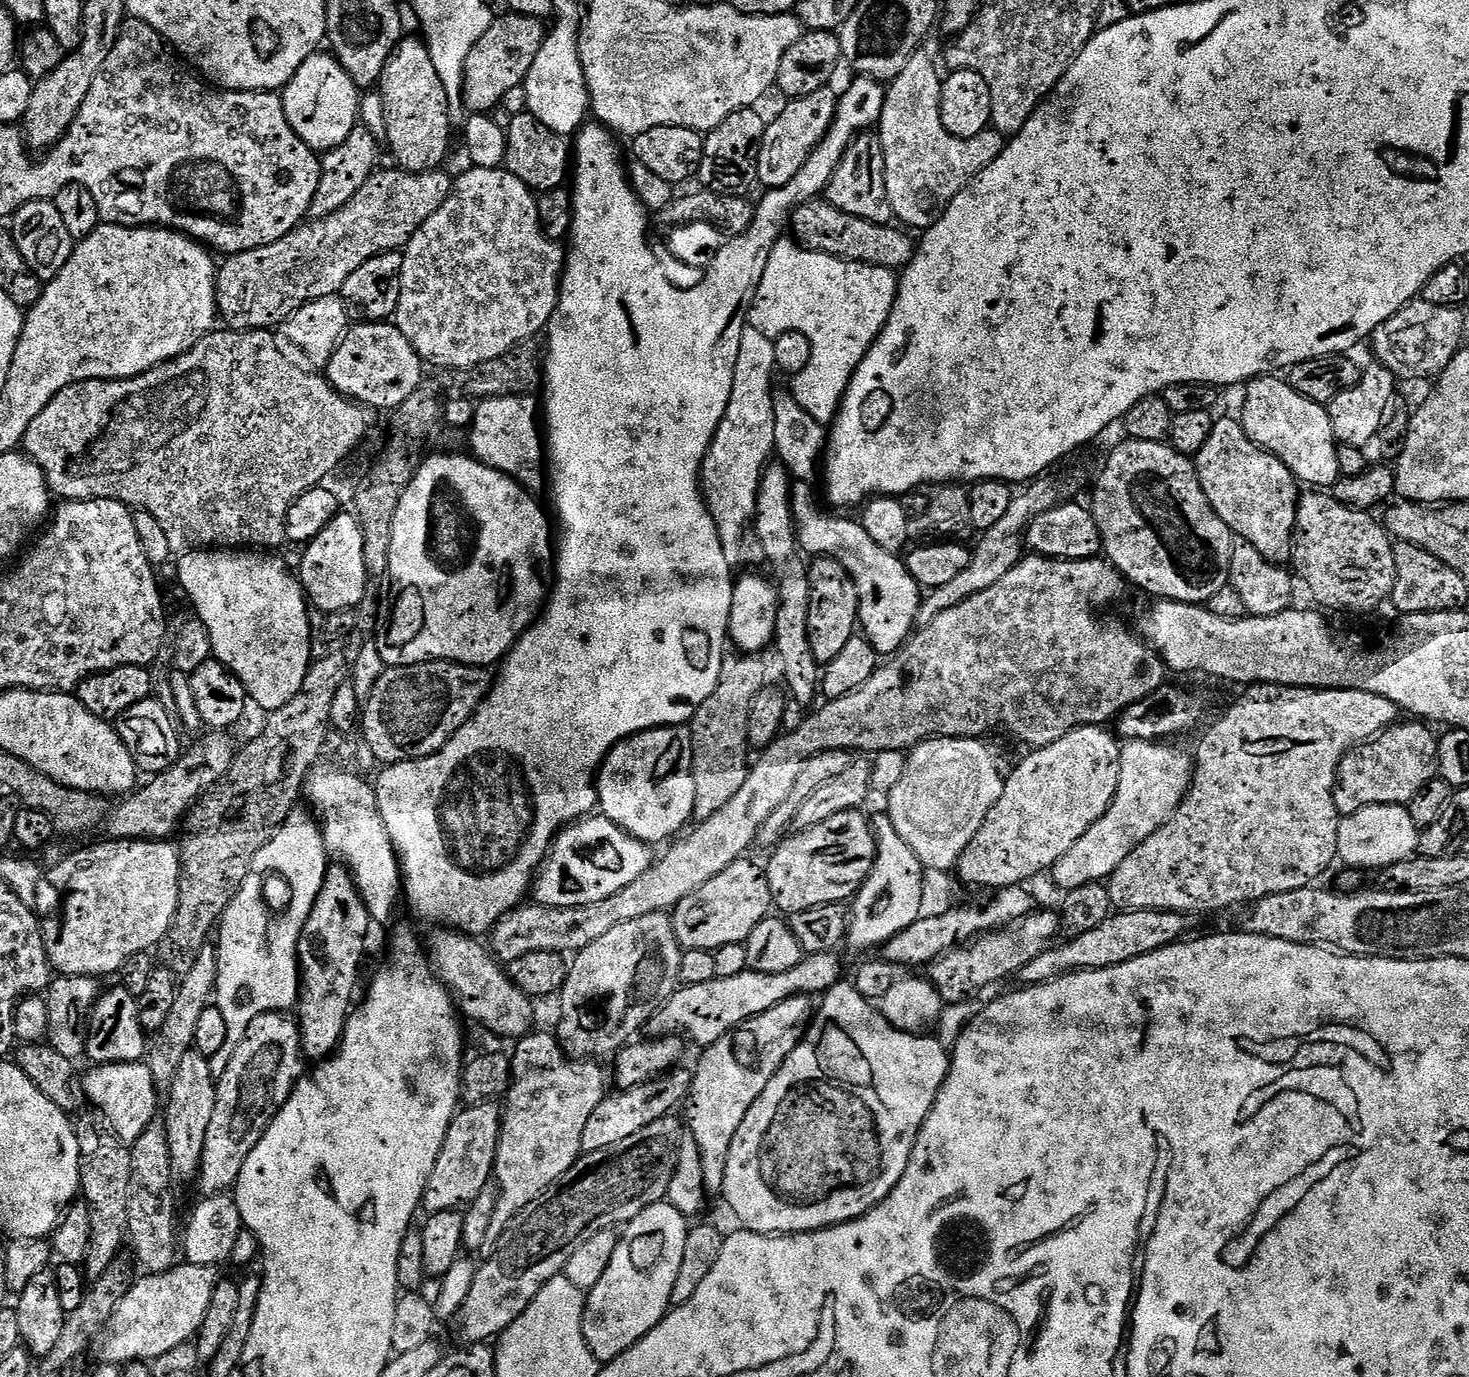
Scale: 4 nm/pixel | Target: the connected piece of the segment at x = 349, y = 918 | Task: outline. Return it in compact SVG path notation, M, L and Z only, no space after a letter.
M329 863L328 873L314 902L314 910L310 910L310 918L298 942L300 1047L309 1061L327 1060L340 1047L340 1039L344 1036L344 1028L354 1008L352 995L356 992L356 979L360 976L360 963L364 960L368 924L368 905L356 889L356 879L343 864Z

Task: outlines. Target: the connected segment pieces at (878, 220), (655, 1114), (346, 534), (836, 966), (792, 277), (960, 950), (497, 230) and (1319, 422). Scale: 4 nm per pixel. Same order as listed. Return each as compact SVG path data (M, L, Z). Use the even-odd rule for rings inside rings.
M860 134L846 150L838 170L830 178L826 189L829 204L838 206L845 214L854 214L854 218L866 218L875 224L893 223L892 207L886 198L886 162L882 154L880 137L876 134Z
M677 1066L663 1076L654 1080L647 1080L633 1088L622 1088L605 1095L602 1102L598 1102L598 1110L590 1114L586 1127L582 1129L581 1153L594 1150L606 1150L606 1146L615 1146L616 1143L638 1134L638 1130L646 1130L650 1122L658 1122L658 1118L675 1113L676 1107L683 1105L688 1098L688 1091L692 1085L692 1072Z
M355 515L336 516L334 522L330 522L330 526L326 526L326 530L322 530L322 534L318 534L318 538L314 538L303 552L304 557L300 560L300 568L298 567L298 579L311 607L321 608L324 614L356 610L366 594L367 572L363 557L363 534Z
M835 951L809 953L794 969L783 971L782 974L762 974L761 972L749 972L747 970L734 974L734 978L716 978L704 982L702 985L686 985L677 987L676 993L671 996L665 1004L652 1015L646 1028L653 1037L677 1035L685 1041L707 1046L718 1042L727 1032L733 1032L742 1022L770 1010L770 1006L778 1006L786 998L794 996L811 996L814 994L823 995L829 992L835 984L841 983L840 960L836 957Z
M782 238L770 250L770 262L766 262L766 270L762 270L762 278L756 287L756 293L752 296L750 307L746 312L746 324L754 327L759 333L775 338L786 334L787 332L797 332L798 334L806 334L806 338L810 338L810 366L806 366L806 370L802 370L797 376L791 377L790 391L792 396L797 400L798 405L802 406L802 410L810 414L811 418L817 420L818 423L828 426L836 419L840 412L840 403L844 400L846 390L852 381L854 370L862 362L862 358L870 350L870 346L880 337L880 332L886 326L886 322L892 313L892 307L896 301L896 290L898 287L898 276L891 268L883 268L882 266L874 266L873 264L863 264L862 262L854 262L853 260L843 260L837 256L831 256L825 252L811 252L799 246L792 238Z
M1033 910L1028 916L1012 920L1004 928L994 932L983 933L971 942L965 942L952 948L927 965L926 976L936 987L945 1005L963 1004L971 1001L971 996L979 994L983 988L1004 980L1007 976L1015 977L1038 954L1053 947L1054 941L1061 935L1062 925L1055 911L1040 912ZM1053 939L1053 940L1052 940Z
M472 166L469 169L469 172L455 177L452 192L446 198L446 202L442 202L442 206L438 206L438 210L434 210L434 214L430 214L430 218L426 218L426 222L422 222L422 226L416 231L414 238L410 238L408 245L402 249L404 258L402 290L398 298L398 310L394 317L396 327L402 330L402 334L406 334L406 338L420 355L421 361L425 365L433 364L436 368L446 368L446 370L478 366L479 363L506 354L516 344L520 344L526 339L539 337L552 321L552 315L560 301L560 283L564 278L565 249L557 241L546 238L546 234L538 222L537 197L532 189L527 188L518 178L514 178L514 174L510 174L508 169L503 166L499 168Z
M1272 374L1248 381L1243 392L1244 409L1238 413L1238 419L1250 439L1281 460L1301 485L1308 484L1304 486L1316 490L1331 489L1341 475L1338 441L1327 407L1310 402L1310 398L1302 398L1302 394L1292 389L1287 379Z

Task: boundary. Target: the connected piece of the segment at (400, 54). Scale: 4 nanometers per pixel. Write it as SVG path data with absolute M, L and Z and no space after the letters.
M401 39L380 76L378 94L384 103L384 130L392 156L405 172L431 172L439 169L448 156L452 120L448 95L430 60L430 50L423 39Z

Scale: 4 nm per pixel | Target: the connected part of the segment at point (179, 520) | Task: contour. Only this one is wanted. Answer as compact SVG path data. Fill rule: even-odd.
M213 330L209 332L208 335L202 337L191 350L182 353L182 355L180 355L178 358L167 360L165 364L159 364L159 366L153 368L151 372L143 372L143 374L140 376L135 376L129 380L84 380L81 382L81 384L72 384L70 387L68 387L70 391L78 392L78 396L80 396L82 392L86 394L86 396L80 396L80 398L78 398L78 402L80 402L80 404L86 404L86 408L80 408L80 410L76 410L76 412L78 412L78 418L74 418L74 420L76 420L76 422L80 422L80 420L84 420L84 422L94 422L94 426L98 426L98 434L96 434L96 430L88 430L88 434L86 434L86 430L76 430L76 424L74 424L74 428L72 428L72 426L70 426L70 424L72 424L72 420L70 420L70 422L64 422L64 424L68 426L70 438L74 440L74 442L72 442L72 446L74 446L74 448L78 448L78 450L74 450L74 448L72 448L72 450L60 450L60 452L54 452L54 444L58 444L56 440L60 440L60 436L62 436L62 432L60 432L60 430L62 430L62 416L56 416L56 414L54 414L54 402L49 402L42 410L42 414L38 414L38 418L34 418L34 422L30 422L30 426L24 435L24 442L22 445L23 451L26 453L28 459L33 460L34 463L44 471L44 476L48 480L49 489L51 489L51 491L55 493L57 497L63 498L65 501L117 500L118 502L127 504L128 507L133 510L143 510L145 512L149 512L150 514L154 514L154 518L158 518L158 523L160 523L162 526L162 530L166 530L166 539L168 539L170 542L170 550L173 554L183 554L197 550L276 550L272 548L278 547L279 544L283 545L285 543L284 535L286 534L286 514L290 510L290 506L297 500L298 497L300 497L302 494L306 494L306 490L323 485L325 481L327 481L324 479L326 479L327 476L330 475L331 472L334 471L335 468L338 467L339 464L342 463L343 460L346 459L347 456L350 455L351 452L354 451L355 448L358 447L364 439L367 438L368 431L371 430L372 423L375 422L377 413L373 411L373 409L369 408L366 404L358 404L356 401L348 399L347 396L340 395L340 393L337 392L336 389L328 383L327 379L325 379L323 375L313 374L311 371L308 371L309 373L303 372L303 370L300 369L298 365L291 364L291 362L288 361L287 358L284 357L278 349L276 349L276 340L274 337L272 337L273 333L271 331L220 331L221 330ZM90 392L98 392L98 396L94 396L94 398L88 398L88 394L90 394ZM150 394L154 394L154 398L156 398L156 404L140 404L140 420L130 420L130 416L132 416L132 412L134 412L134 408L136 408L136 402L138 402L138 398L146 398L146 396L150 396ZM88 402L90 402L90 414L94 414L94 416L92 416L92 418L90 418L90 416L88 416L88 418L82 418L82 414L88 414ZM86 442L98 444L98 448L92 448L92 458L86 458L86 468L84 468L82 472L78 472L78 474L70 474L70 478L84 478L82 482L78 482L78 484L84 484L84 486L64 486L64 482L58 482L58 480L56 480L56 476L54 476L54 456L56 456L56 454L68 454L68 452L80 452L80 450L86 446ZM114 480L116 480L116 486L108 486L108 490L104 490L104 486L94 486L94 484L100 484L100 482L106 482L106 484L110 484L110 482L112 482L112 484L114 484Z

